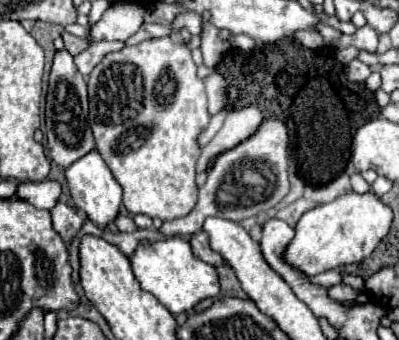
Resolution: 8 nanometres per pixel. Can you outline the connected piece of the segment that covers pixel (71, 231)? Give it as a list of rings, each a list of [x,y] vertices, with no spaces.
[[[58,203],[52,211],[52,223],[54,229],[58,231],[58,235],[64,239],[66,245],[70,245],[72,237],[80,231],[80,227],[86,221],[86,215],[80,215],[76,209],[68,207],[66,203]]]

